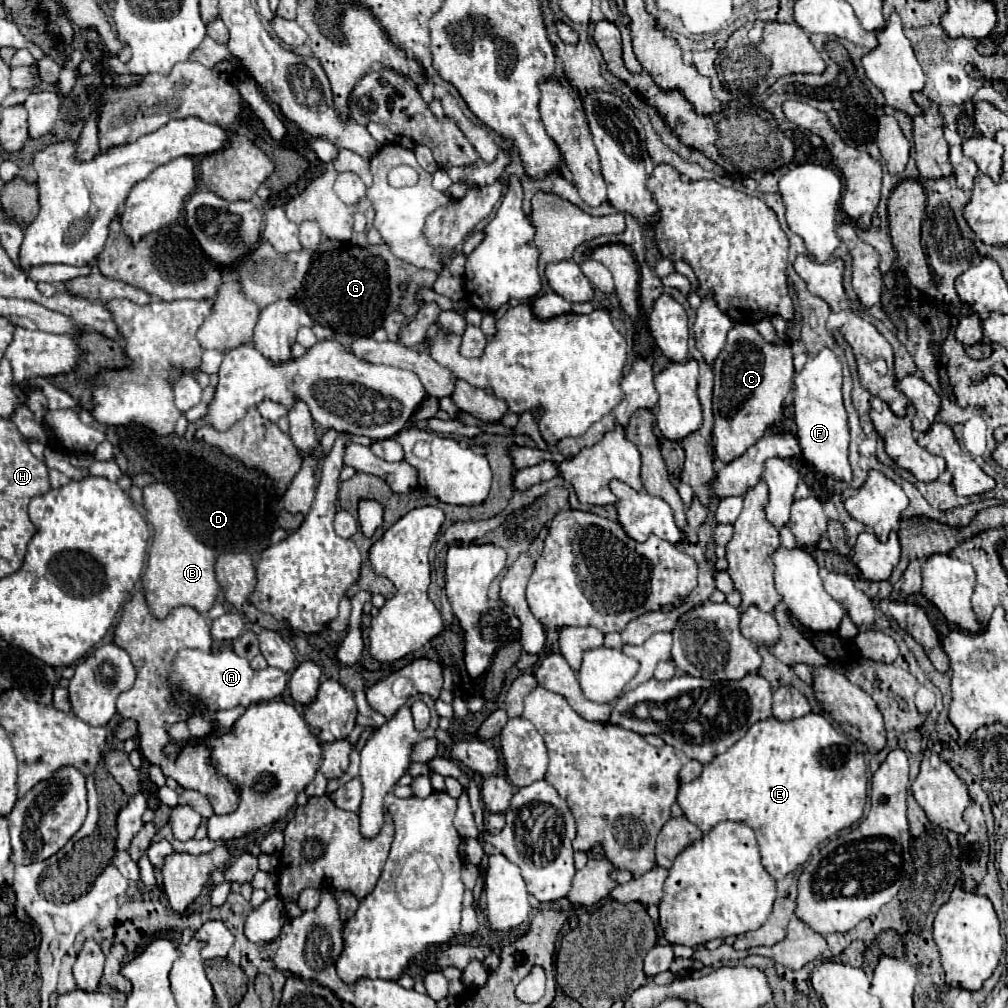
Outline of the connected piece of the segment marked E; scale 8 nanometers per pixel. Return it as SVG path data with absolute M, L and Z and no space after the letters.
M809 713L793 721L777 721L771 717L757 721L743 739L717 755L711 763L703 765L699 779L681 785L677 803L703 835L721 821L739 821L755 829L761 863L775 881L781 881L809 859L817 843L835 837L841 829L861 820L867 801L865 769L865 761L857 753L853 741L841 735L823 715Z

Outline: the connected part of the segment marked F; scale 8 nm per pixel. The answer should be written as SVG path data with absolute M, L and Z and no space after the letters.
M823 349L809 357L803 371L797 373L793 381L793 417L803 457L825 477L851 483L851 467L847 461L849 429L841 397L841 383L841 361L831 349Z

